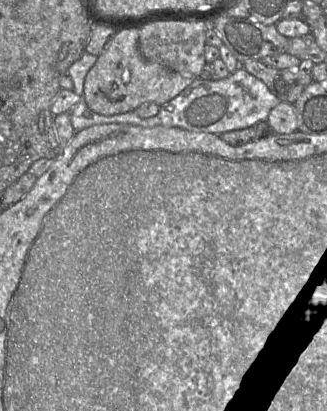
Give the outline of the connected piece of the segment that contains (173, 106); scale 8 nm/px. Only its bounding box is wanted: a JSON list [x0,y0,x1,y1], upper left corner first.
[70,66,281,133]

